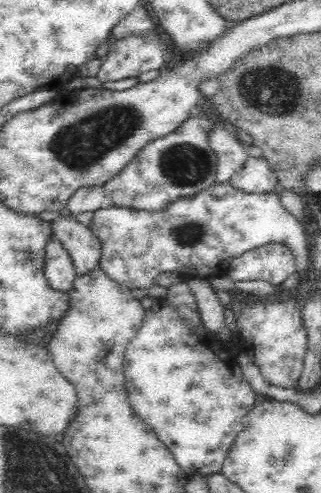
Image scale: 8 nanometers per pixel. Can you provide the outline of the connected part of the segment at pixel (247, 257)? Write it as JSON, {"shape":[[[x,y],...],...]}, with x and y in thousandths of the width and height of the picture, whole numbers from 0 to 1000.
{"shape":[[[879,489],[798,497],[717,529],[710,562],[729,570],[835,570],[872,582],[897,558],[922,554],[922,521]]]}

